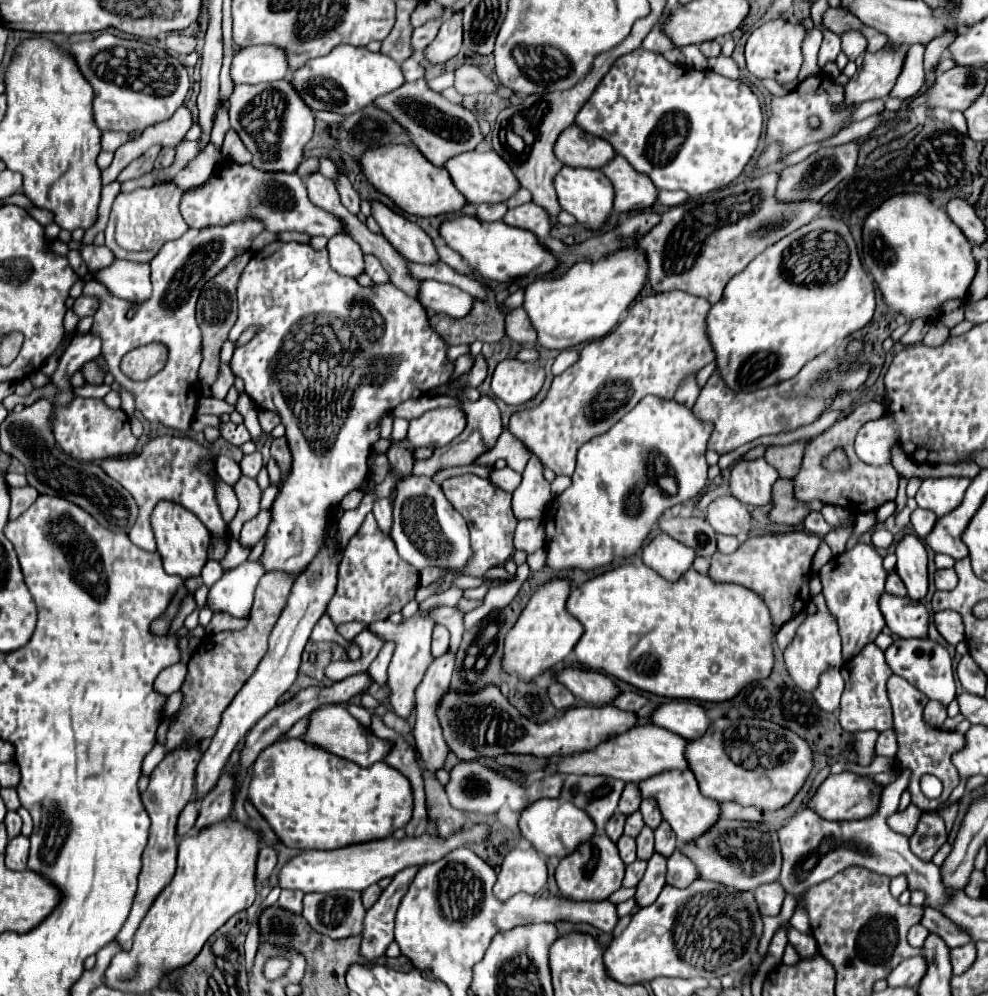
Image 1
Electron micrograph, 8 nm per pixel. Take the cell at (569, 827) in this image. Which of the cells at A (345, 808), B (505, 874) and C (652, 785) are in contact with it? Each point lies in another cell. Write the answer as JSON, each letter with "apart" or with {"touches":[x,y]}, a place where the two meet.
{"A":"apart","B":{"touches":[536,851]},"C":"apart"}

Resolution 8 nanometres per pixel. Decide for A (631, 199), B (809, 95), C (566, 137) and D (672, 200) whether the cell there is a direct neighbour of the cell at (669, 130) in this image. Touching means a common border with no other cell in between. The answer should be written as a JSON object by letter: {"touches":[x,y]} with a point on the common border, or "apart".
{"A":{"touches":[639,170]},"B":{"touches":[764,128]},"C":{"touches":[598,136]},"D":{"touches":[675,190]}}

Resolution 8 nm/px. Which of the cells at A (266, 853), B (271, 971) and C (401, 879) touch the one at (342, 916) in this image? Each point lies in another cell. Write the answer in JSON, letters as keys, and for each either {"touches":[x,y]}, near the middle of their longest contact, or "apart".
{"A":"apart","B":"apart","C":{"touches":[362,921]}}

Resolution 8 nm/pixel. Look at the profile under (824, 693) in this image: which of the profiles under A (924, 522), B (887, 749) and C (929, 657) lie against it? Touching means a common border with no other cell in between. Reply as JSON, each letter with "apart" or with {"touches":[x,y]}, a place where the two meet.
{"A":"apart","B":"apart","C":"apart"}

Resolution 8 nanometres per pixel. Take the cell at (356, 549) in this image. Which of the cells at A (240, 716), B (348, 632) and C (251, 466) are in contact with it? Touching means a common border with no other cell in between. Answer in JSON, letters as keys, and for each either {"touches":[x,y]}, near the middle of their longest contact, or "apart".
{"A":{"touches":[335,584]},"B":{"touches":[353,621]},"C":"apart"}

